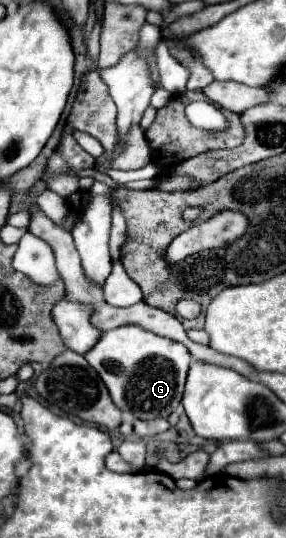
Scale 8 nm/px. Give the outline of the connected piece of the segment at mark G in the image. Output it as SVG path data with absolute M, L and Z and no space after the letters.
M121 326L103 332L101 340L85 354L85 360L99 372L121 412L131 412L133 420L157 420L169 418L179 406L193 358L179 342L147 332L141 326Z

